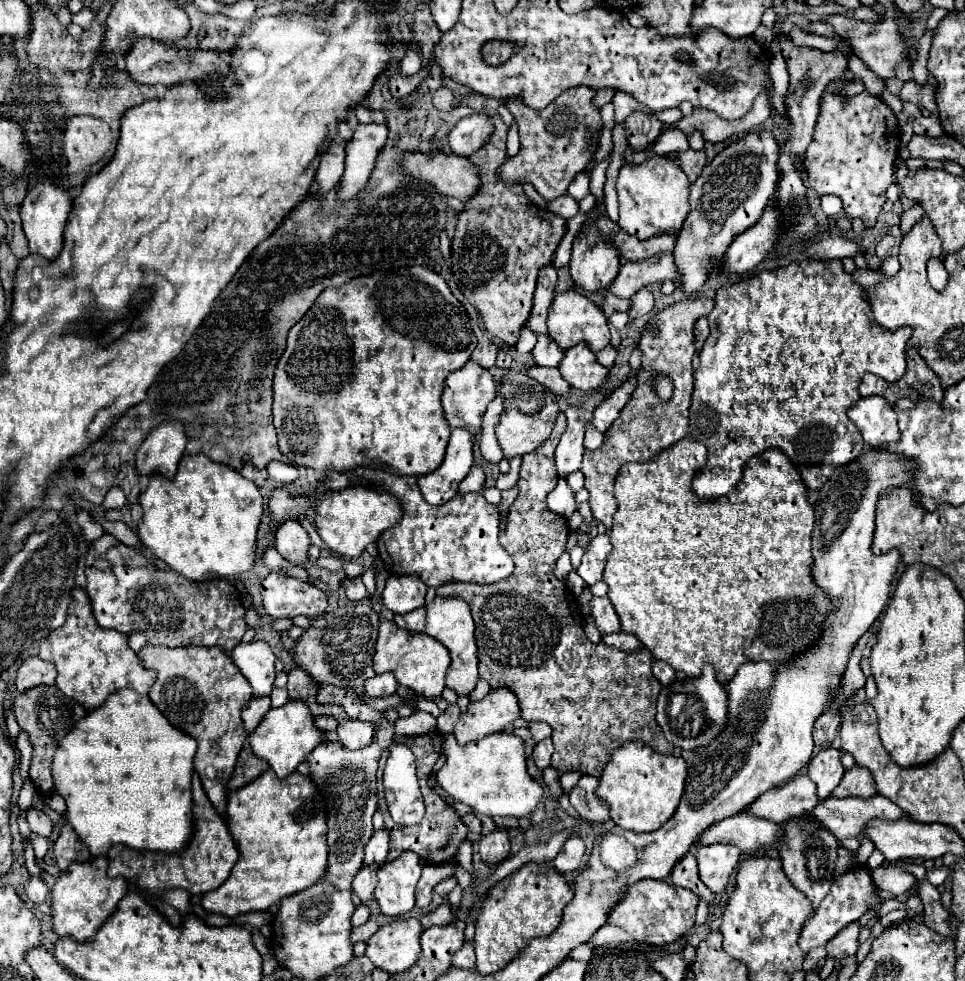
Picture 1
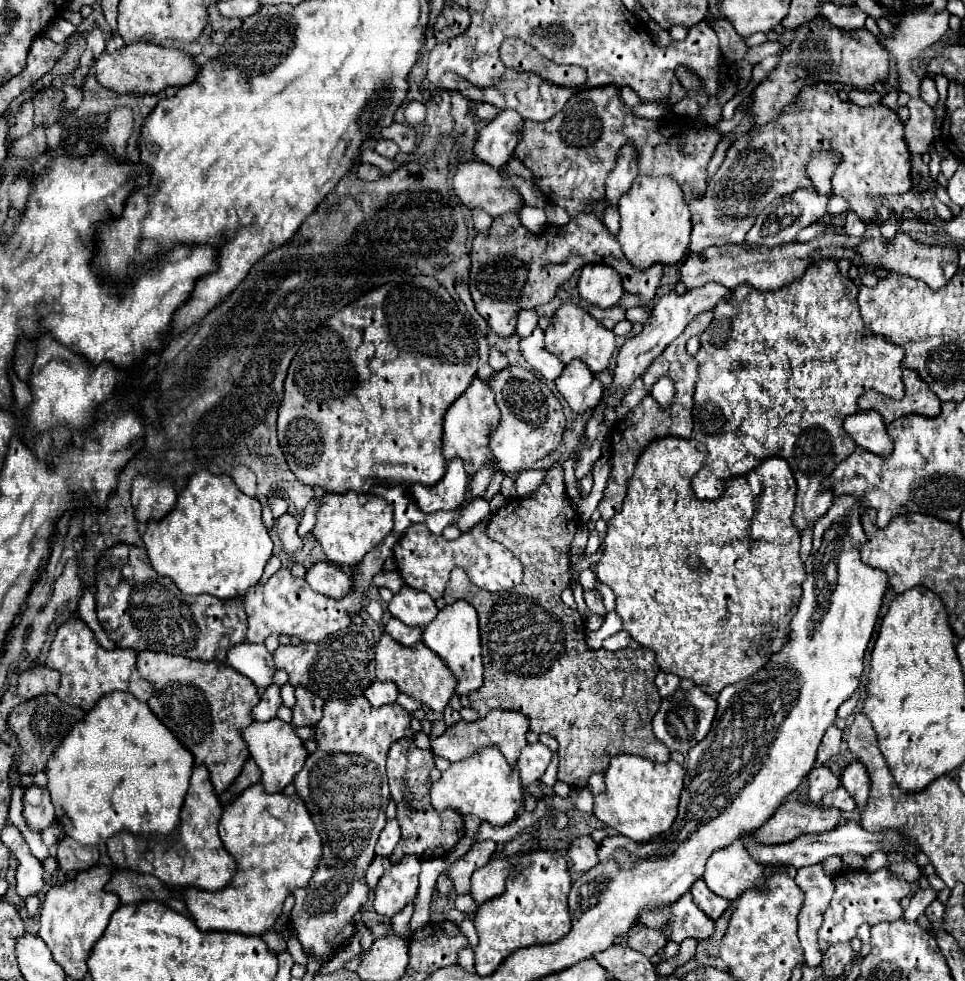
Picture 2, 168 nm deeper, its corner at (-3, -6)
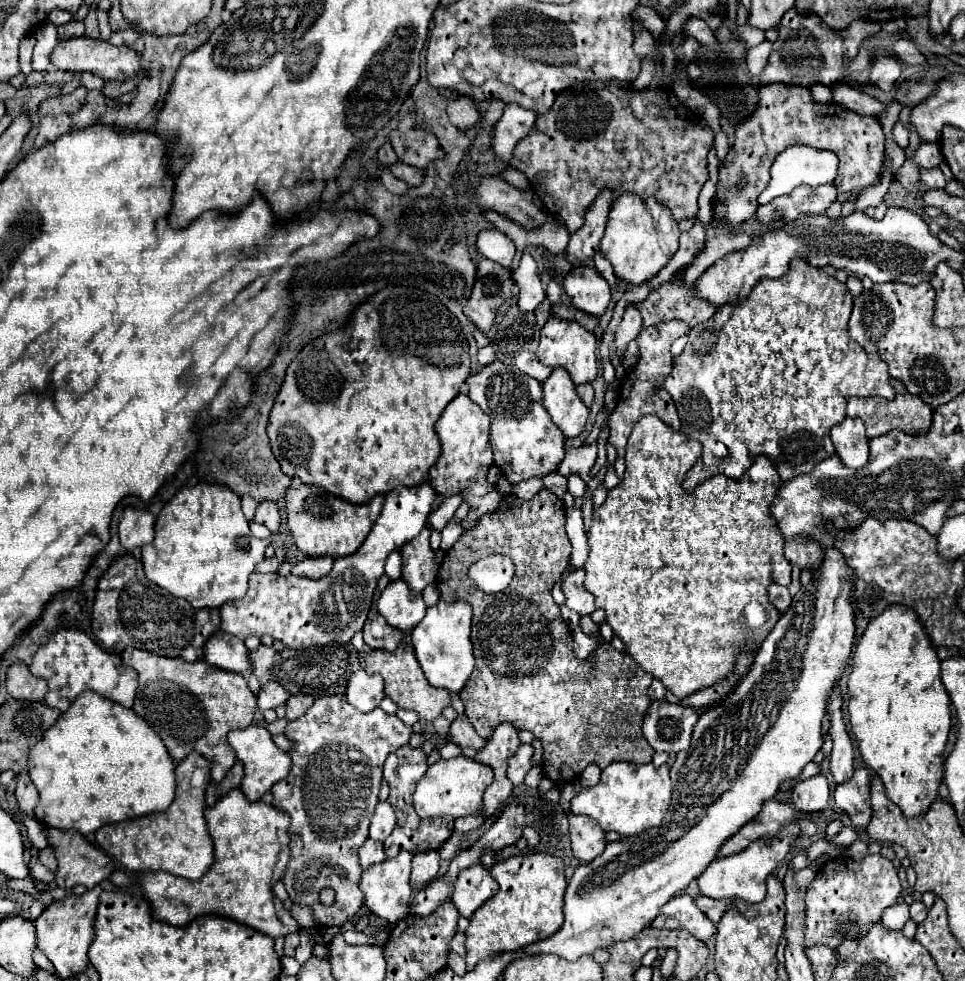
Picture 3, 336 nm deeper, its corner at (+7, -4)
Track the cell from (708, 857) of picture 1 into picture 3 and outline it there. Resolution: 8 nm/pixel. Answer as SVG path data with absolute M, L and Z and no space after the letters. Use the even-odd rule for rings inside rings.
M789 824L789 828L785 828L785 832L781 832L781 836L777 836L777 840L773 840L773 844L749 844L749 848L745 848L743 852L713 860L713 864L709 864L709 868L697 878L701 894L715 898L715 900L741 898L749 904L761 902L765 898L767 876L781 864L781 860L785 858L785 854L789 852L789 848L797 836L799 836L799 826Z

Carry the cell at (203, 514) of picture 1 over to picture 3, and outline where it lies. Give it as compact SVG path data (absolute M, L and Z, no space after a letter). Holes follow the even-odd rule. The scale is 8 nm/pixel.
M199 482L195 486L183 486L175 496L163 506L155 522L155 540L141 548L141 562L145 574L151 582L159 584L173 596L181 596L193 604L193 608L219 608L229 600L237 600L247 592L249 574L255 570L255 564L263 560L269 540L251 536L249 520L241 510L239 496L223 484Z

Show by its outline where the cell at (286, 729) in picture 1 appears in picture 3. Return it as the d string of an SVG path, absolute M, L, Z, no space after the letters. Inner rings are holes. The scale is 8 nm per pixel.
M251 724L243 730L231 730L227 734L227 740L231 748L235 750L237 758L245 766L245 778L241 782L241 790L249 800L261 800L263 794L267 794L275 782L285 778L291 770L291 756L277 748L277 744L271 738L271 732L263 724Z

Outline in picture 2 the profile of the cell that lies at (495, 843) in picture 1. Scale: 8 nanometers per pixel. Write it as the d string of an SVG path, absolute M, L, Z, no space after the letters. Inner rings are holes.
M493 858L493 862L475 870L471 876L471 896L477 904L483 904L505 890L505 880L511 874L511 864L507 858Z

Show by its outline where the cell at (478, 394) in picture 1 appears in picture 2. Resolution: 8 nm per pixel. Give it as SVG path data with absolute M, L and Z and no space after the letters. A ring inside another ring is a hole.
M475 378L473 384L465 390L465 394L461 394L445 414L445 422L443 422L443 456L445 456L445 460L451 462L453 458L461 458L469 476L475 474L481 466L495 462L495 458L489 450L489 434L499 424L499 418L501 418L499 408L495 404L495 396L493 396L491 388L483 380Z

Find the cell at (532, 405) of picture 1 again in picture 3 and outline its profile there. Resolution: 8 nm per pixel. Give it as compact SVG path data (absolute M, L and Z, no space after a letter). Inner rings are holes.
M495 360L481 372L471 374L467 378L467 386L469 398L479 404L491 418L489 438L493 448L493 462L509 482L517 484L531 476L545 476L549 472L555 472L557 464L565 456L565 436L553 424L549 412L543 406L543 390L537 380L523 374L515 366ZM497 398L511 398L511 404L497 404Z

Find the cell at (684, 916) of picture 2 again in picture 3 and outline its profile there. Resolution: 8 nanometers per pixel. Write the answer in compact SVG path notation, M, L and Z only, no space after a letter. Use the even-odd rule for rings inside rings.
M681 894L669 900L669 904L665 904L659 916L651 922L651 926L669 928L669 930L687 930L697 940L703 942L715 932L713 922L701 910L697 910L689 894Z

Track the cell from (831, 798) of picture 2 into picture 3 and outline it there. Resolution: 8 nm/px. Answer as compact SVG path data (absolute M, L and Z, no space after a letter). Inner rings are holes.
M863 766L855 770L853 780L839 784L833 792L835 804L853 820L853 826L857 828L865 828L871 816L867 782L869 782L869 770Z

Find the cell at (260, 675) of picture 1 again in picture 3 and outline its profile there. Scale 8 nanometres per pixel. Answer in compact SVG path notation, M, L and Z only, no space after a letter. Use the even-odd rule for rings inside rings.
M223 630L217 632L217 636L213 636L213 640L209 640L209 644L205 646L205 662L243 676L251 674L253 670L249 650L243 640L237 640L237 636L229 636Z

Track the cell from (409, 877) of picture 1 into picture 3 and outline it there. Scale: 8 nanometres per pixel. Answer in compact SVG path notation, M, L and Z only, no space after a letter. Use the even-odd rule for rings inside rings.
M401 850L395 858L385 860L385 862L381 862L381 864L377 864L373 868L367 868L363 872L361 890L365 894L365 904L367 904L367 908L375 916L387 920L389 924L395 924L395 922L403 920L409 914L409 900L411 900L411 886L409 886L411 858L413 858L411 852Z

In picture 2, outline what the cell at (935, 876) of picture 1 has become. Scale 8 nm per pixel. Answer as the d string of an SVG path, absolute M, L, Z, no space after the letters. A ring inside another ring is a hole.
M931 888L917 890L917 894L911 898L911 904L907 906L907 910L905 910L905 914L903 914L905 920L907 920L907 922L915 922L935 898L937 898L937 892L931 890Z

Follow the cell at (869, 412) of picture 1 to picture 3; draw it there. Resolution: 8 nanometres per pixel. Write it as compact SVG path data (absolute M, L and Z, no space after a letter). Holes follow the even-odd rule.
M847 416L831 428L831 440L835 444L835 452L849 468L857 470L869 462L869 438L865 434L863 420Z

